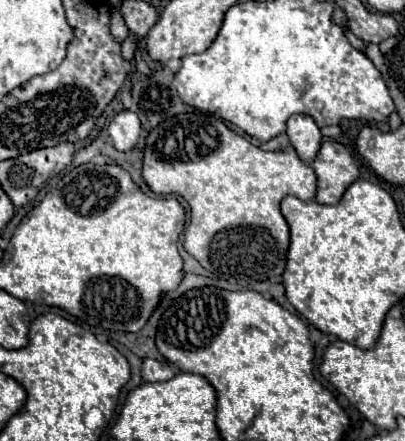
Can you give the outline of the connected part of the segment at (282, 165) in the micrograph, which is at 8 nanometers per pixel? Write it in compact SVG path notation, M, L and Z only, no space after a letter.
M181 113L181 115L169 117L169 119L165 119L161 125L157 125L149 133L149 137L145 141L145 151L143 151L143 179L145 179L145 183L149 185L149 189L153 193L165 195L165 193L169 193L169 189L173 189L175 195L181 195L189 203L189 207L191 207L191 221L189 221L189 225L185 229L185 243L183 243L185 251L189 255L195 255L195 259L203 267L207 267L215 277L219 277L219 279L237 279L237 281L271 281L271 283L281 283L281 273L285 269L285 259L287 259L287 221L285 221L285 217L279 211L279 203L287 195L294 195L299 197L299 199L309 201L309 199L315 198L315 191L317 191L317 179L315 179L313 169L297 157L293 147L279 149L279 151L261 151L257 145L245 141L245 137L237 135L227 125L223 125L221 119L217 119L213 115L203 115L203 113Z

